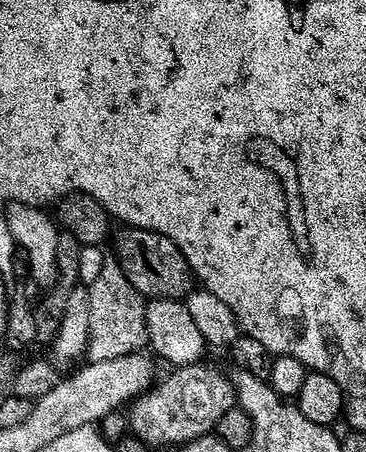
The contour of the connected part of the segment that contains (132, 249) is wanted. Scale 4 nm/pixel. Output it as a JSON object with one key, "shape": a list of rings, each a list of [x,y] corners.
{"shape":[[[124,228],[121,231],[116,238],[114,257],[133,288],[148,300],[183,299],[189,293],[194,278],[187,262],[180,255],[180,251],[172,245],[172,241],[161,234],[152,234],[149,230]]]}

